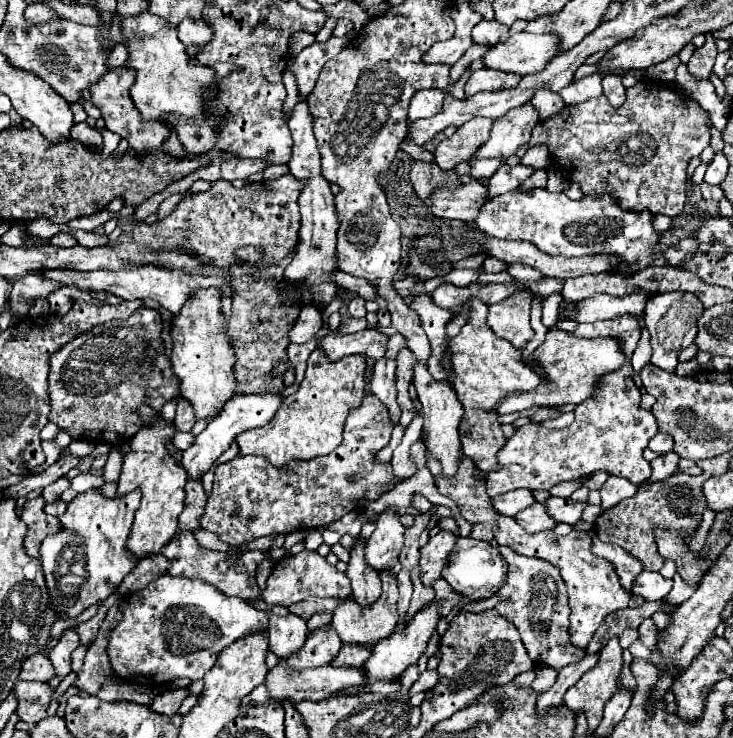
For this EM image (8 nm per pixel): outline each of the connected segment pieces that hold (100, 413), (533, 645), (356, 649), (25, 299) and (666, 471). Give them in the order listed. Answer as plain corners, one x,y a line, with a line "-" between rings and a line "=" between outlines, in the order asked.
142,307
138,309
138,313
134,313
124,321
116,319
96,325
94,329
90,329
90,333
82,333
82,337
76,337
74,341
66,343
62,349
58,349
58,353
54,353
54,357
50,357
48,419
56,423
60,429
66,429
66,433
78,441
90,441
90,443
106,441
110,445
130,441
130,437
134,437
134,433
138,433
138,429
142,427
142,421
138,421
138,405
142,405
142,401
154,405
154,409
158,409
160,413
164,403
180,395
178,381
170,369
166,347
160,335
162,335
162,319
158,311
=
506,547
498,549
502,557
508,561
508,579
506,585
502,585
502,589
498,591
502,601
496,605
496,609
500,611
500,615
504,615
508,621
516,625
530,659
536,665
546,665
556,671
560,671
568,663
580,661
584,657
584,651
570,645
568,593
558,567
554,569
554,565
550,565
548,561
524,557
=
342,645
342,649
338,651
338,655
334,657
334,661
330,665
334,667
362,667
364,661
370,657
370,649
364,645
=
26,275
12,279
12,291
8,299
8,307
16,315
26,315
32,307
34,297
48,297
60,285
56,281
46,281
42,275
=
674,451
656,457
656,459
650,463
650,465
652,465
652,475
650,475
650,479
648,479
646,483
652,485
652,483
656,483
656,481
666,479
668,475
674,475
674,473
678,471
678,461
680,461
680,455
674,453

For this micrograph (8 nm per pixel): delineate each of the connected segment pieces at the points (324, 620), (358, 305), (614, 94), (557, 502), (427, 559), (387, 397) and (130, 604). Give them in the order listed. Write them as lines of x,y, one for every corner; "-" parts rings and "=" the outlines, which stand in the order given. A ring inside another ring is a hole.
320,613
313,615
309,620
307,620
308,633
314,632
321,626
324,626
332,621
331,613
=
356,297
348,303
348,313
350,317
354,319
364,319
366,317
366,309
364,309
364,299
362,297
=
606,75
606,77
602,79
602,87
604,87
604,95
608,97
610,105
620,107
620,105
626,101
624,85
622,85
622,79
620,79
618,75
=
548,497
544,505
556,523
568,523
568,525
574,525
576,521
580,521
582,511
586,507
586,503
576,503
572,499
562,499
562,497
=
440,531
420,549
420,573
422,585
432,585
442,569
446,567
446,559
452,553
456,537
450,531
=
378,359
374,365
374,375
370,379
370,391
388,407
390,421
396,425
400,419
400,409
396,403
394,377
396,377
396,363
392,359
=
162,575
128,597
122,621
110,631
108,659
116,677
164,685
180,677
202,679
218,653
234,641
266,631
268,615
238,597
226,597
204,581

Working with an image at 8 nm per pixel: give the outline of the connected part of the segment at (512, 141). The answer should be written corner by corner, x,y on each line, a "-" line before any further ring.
532,103
510,109
510,113
494,121
490,139
478,149
474,157
480,157
480,159
502,157
502,161
506,161
510,155
516,153
518,147
530,141
530,133
538,125
538,121
540,117
538,117
538,111
532,107

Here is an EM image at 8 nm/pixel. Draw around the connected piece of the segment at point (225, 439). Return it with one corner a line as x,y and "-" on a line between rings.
264,393
264,395
236,395
232,397
226,407
222,409
222,413
218,417
214,417
210,421
210,425
196,437
194,445
190,445
184,453
182,459
178,461
178,465
182,465
188,473
188,479
202,479
202,475
212,467
212,463
230,447
232,439
248,429
254,427
262,427
266,423
270,423
270,419
274,417
274,413
278,411
282,403
282,395
280,393

